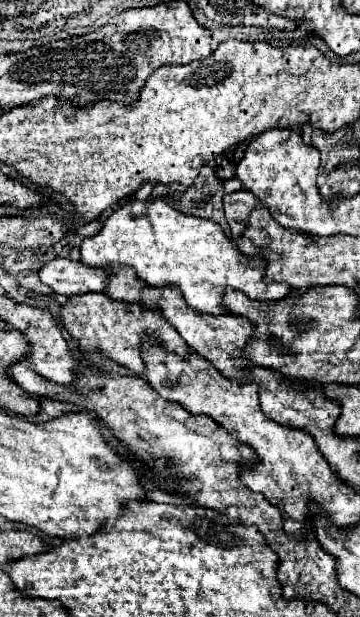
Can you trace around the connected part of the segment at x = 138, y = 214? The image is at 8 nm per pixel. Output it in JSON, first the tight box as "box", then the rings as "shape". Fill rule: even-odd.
{"box":[81,200,293,316],"shape":[[[163,200],[133,202],[117,208],[105,220],[97,236],[83,240],[81,262],[95,268],[105,268],[111,264],[131,266],[137,270],[137,276],[151,286],[175,284],[191,308],[213,316],[229,314],[221,300],[227,288],[241,290],[249,298],[271,302],[293,292],[289,284],[265,282],[265,256],[245,256],[239,252],[237,244],[217,222],[187,216],[167,206]]]}

